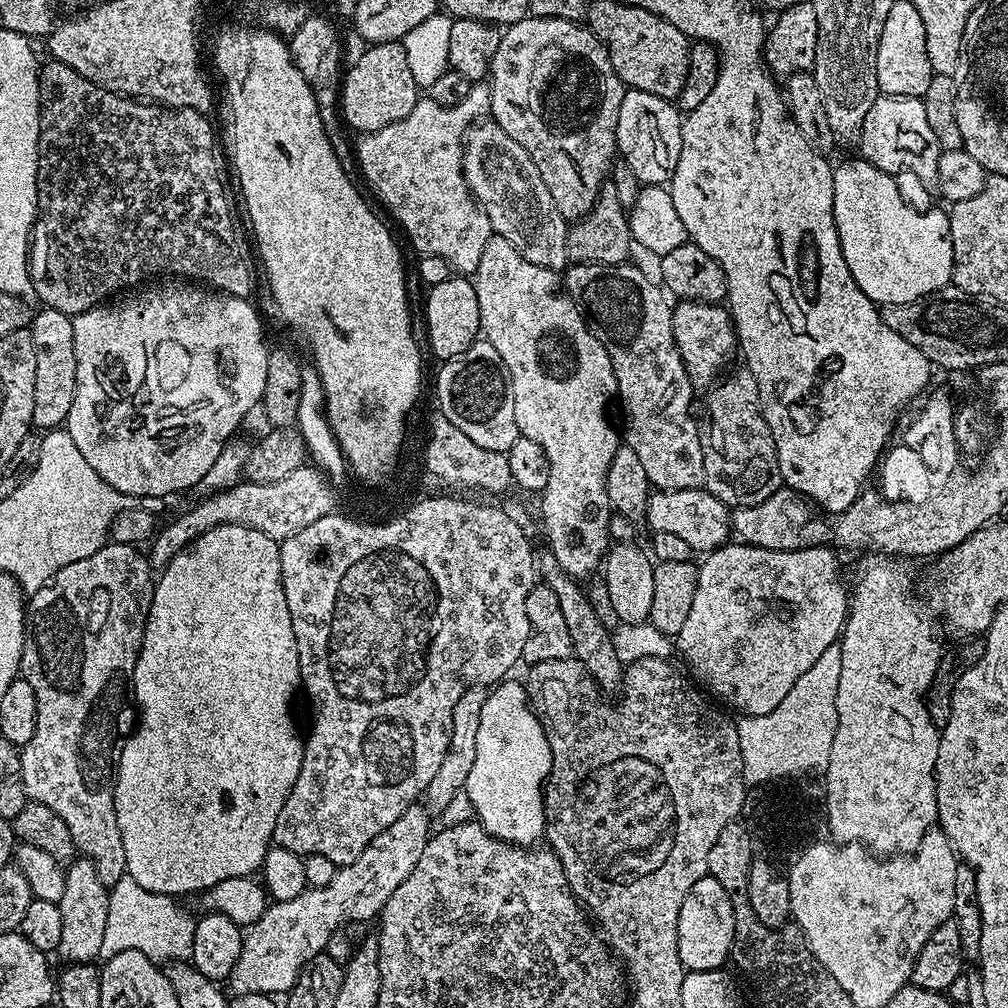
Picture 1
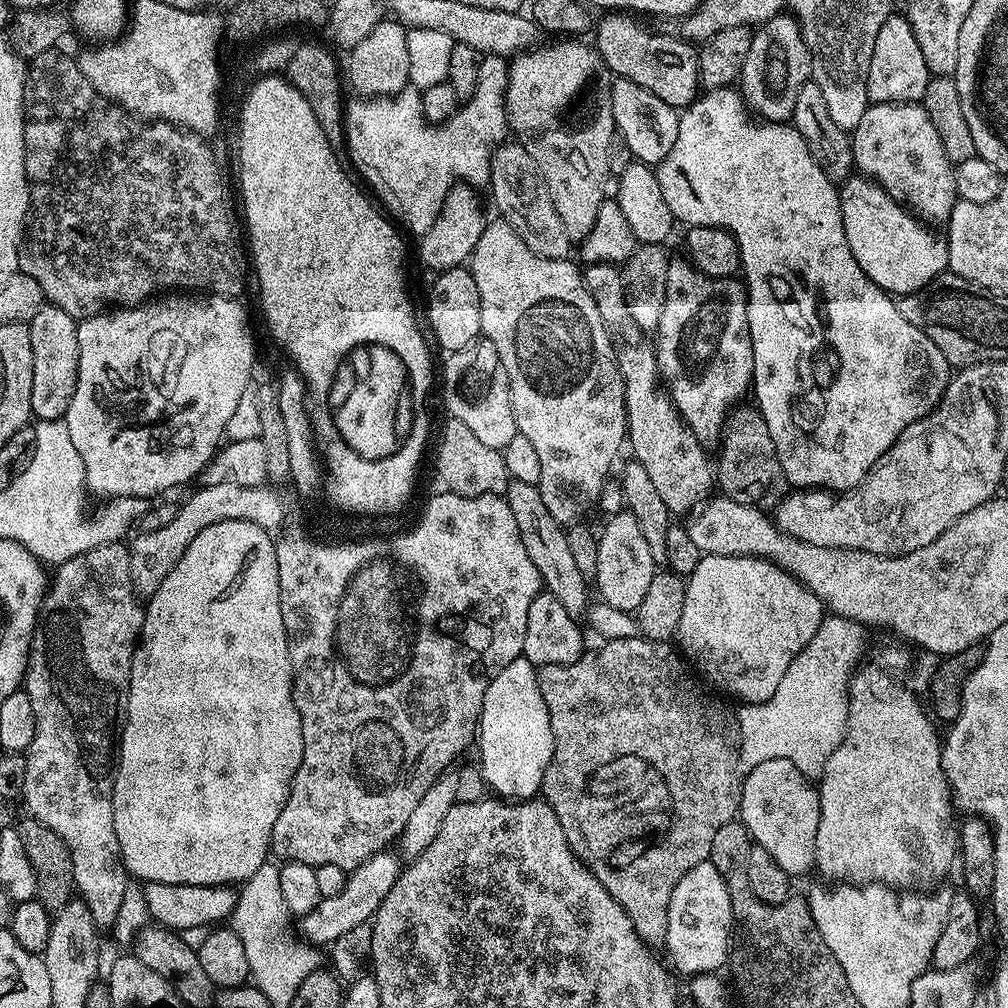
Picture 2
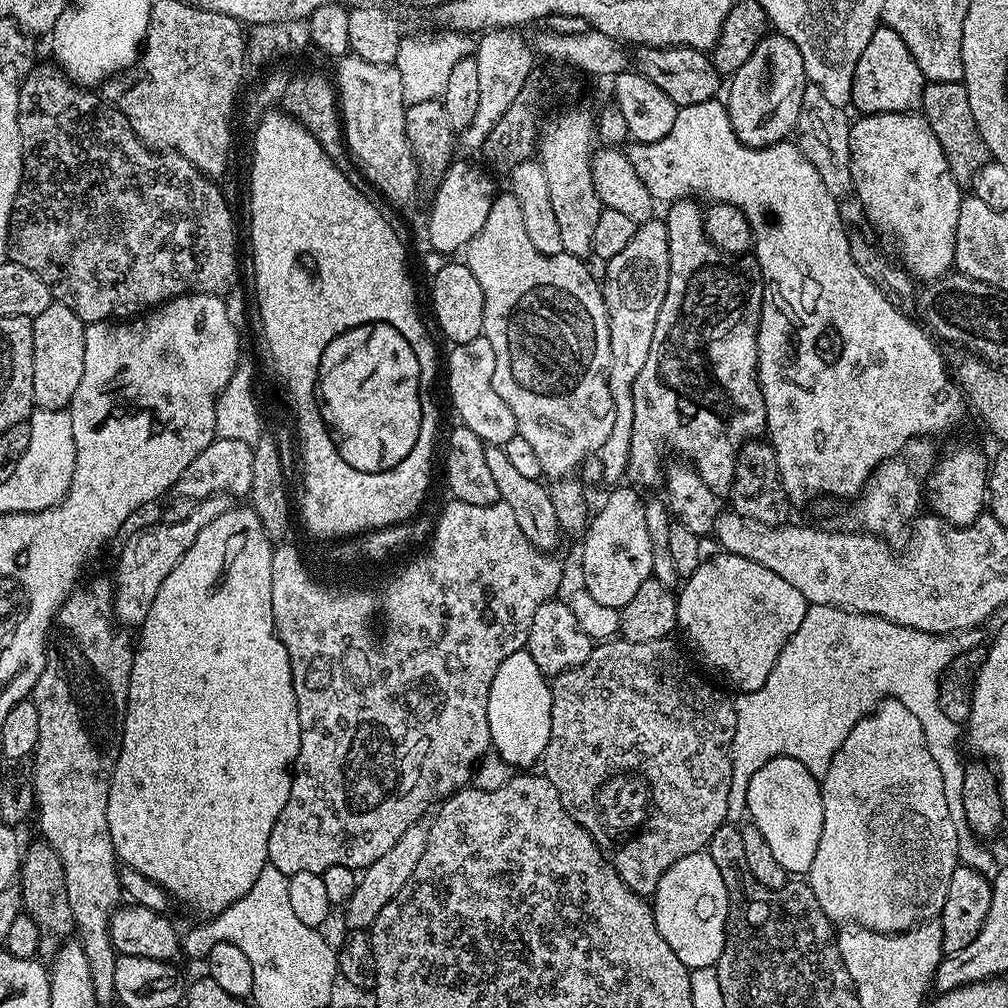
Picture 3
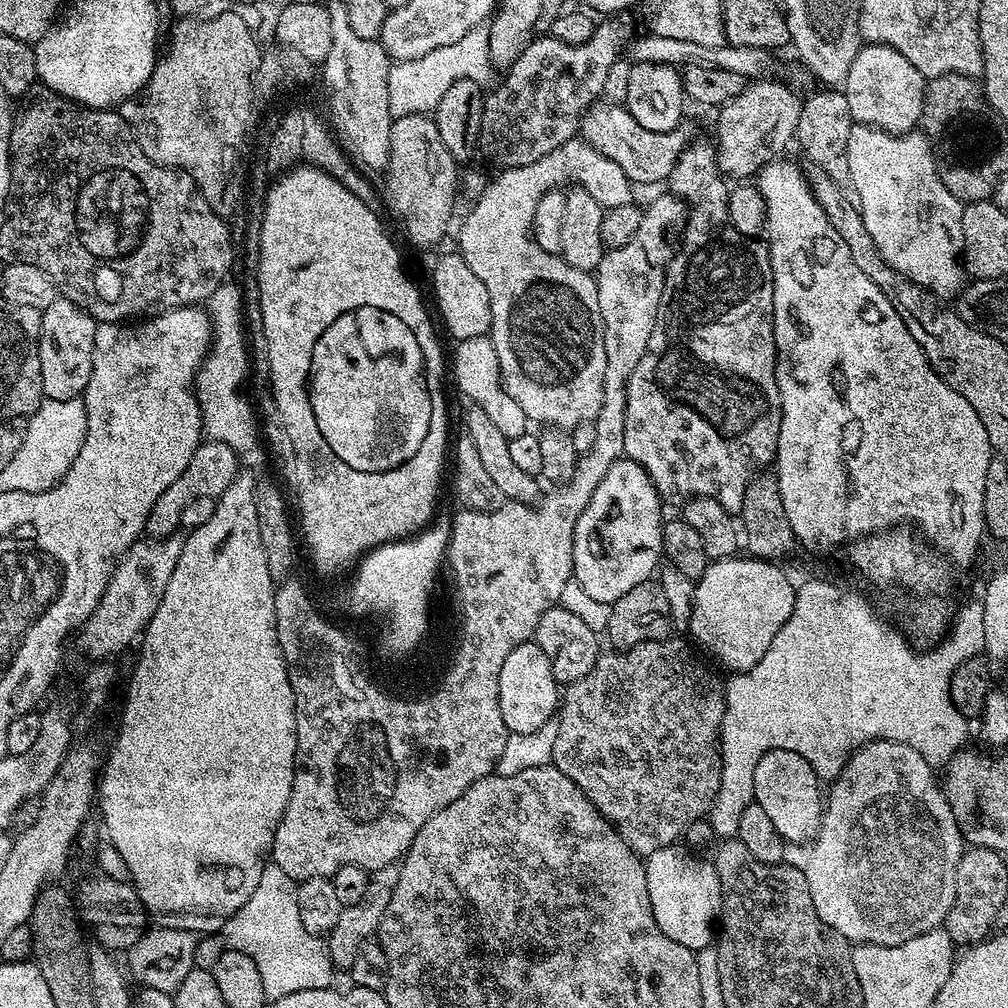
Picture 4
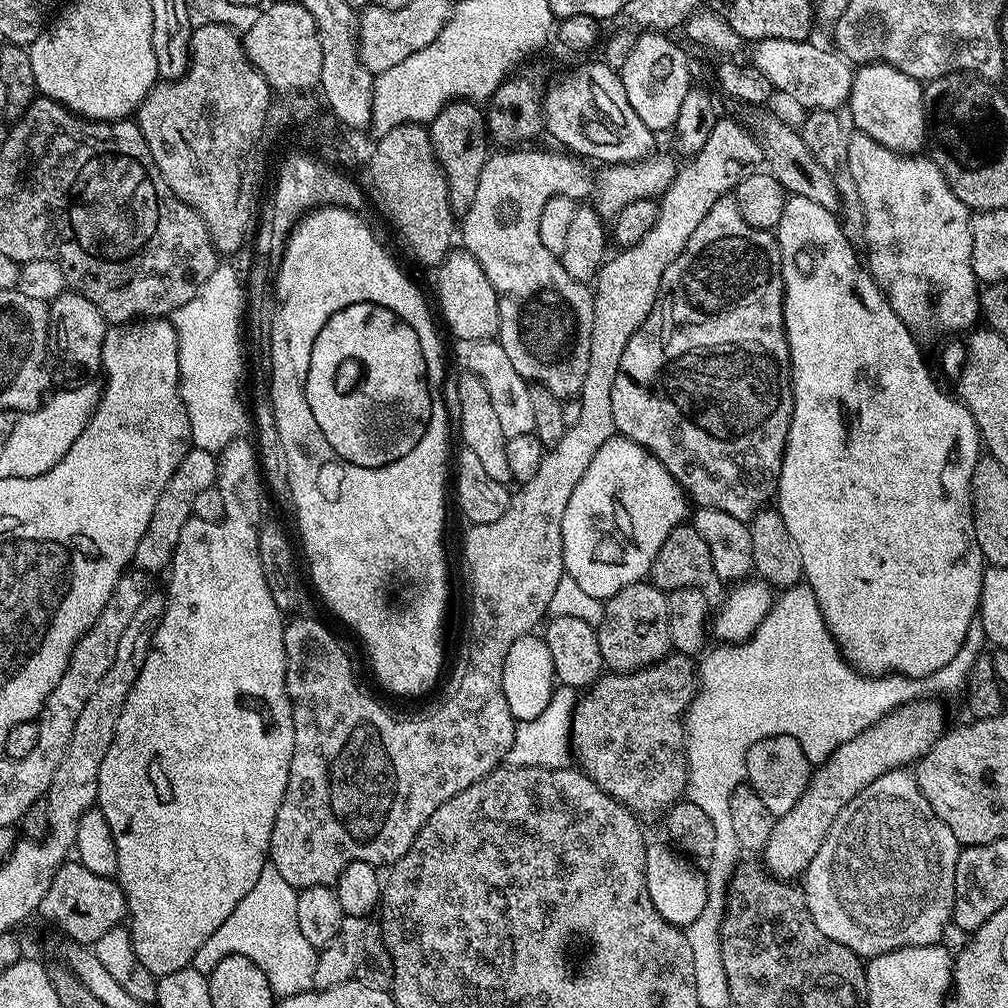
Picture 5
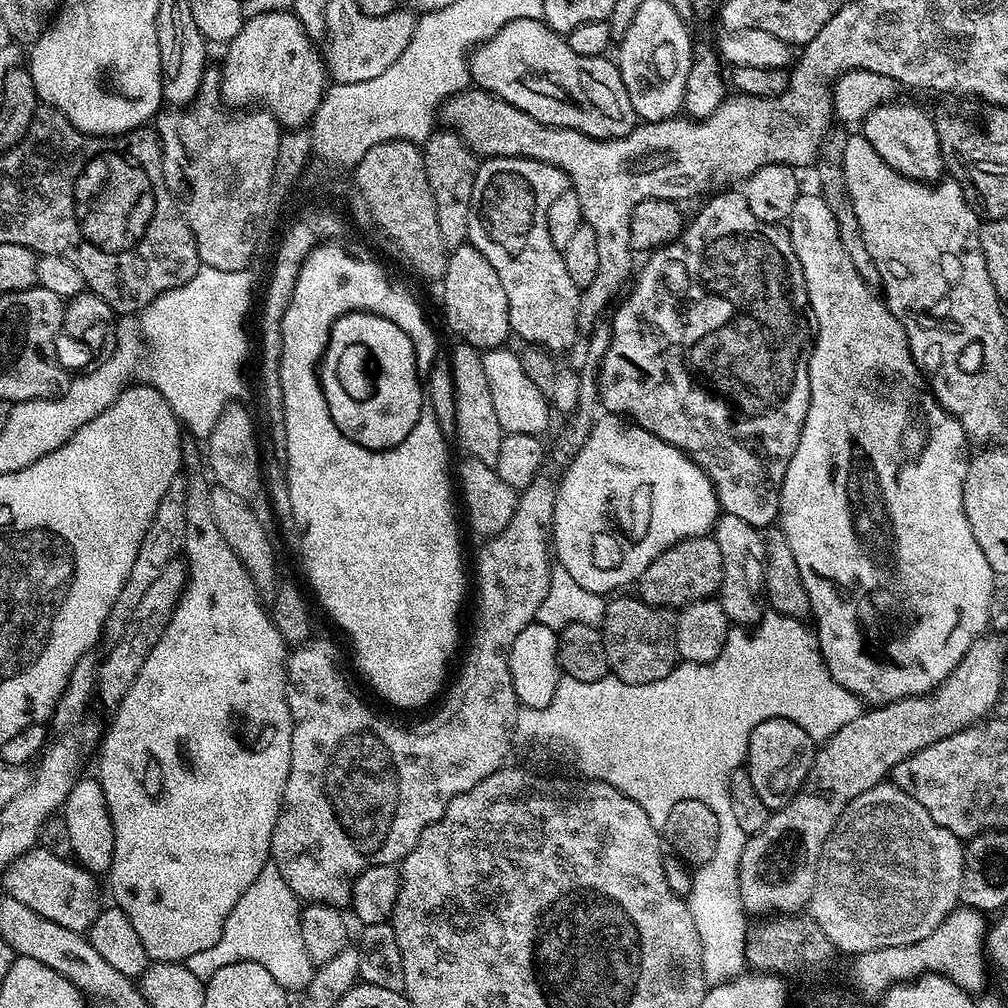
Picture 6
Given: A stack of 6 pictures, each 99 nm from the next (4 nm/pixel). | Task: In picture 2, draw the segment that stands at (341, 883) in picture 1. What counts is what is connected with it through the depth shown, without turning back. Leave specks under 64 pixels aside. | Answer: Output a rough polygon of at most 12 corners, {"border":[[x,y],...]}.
{"border":[[385,850],[348,872],[337,896],[299,917],[299,935],[331,946],[369,923],[402,860]]}

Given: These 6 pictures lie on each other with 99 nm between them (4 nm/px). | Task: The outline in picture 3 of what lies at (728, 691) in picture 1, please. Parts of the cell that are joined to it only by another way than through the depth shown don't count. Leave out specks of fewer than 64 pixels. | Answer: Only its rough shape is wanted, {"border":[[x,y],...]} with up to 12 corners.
{"border":[[713,555],[676,622],[736,690],[763,686],[805,596],[772,570],[733,586]]}

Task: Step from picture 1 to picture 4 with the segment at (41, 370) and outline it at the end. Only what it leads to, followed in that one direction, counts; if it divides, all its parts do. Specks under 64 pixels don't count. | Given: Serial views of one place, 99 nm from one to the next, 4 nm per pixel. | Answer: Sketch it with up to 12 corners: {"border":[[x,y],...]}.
{"border":[[58,298],[40,314],[49,400],[83,397],[97,321]]}

